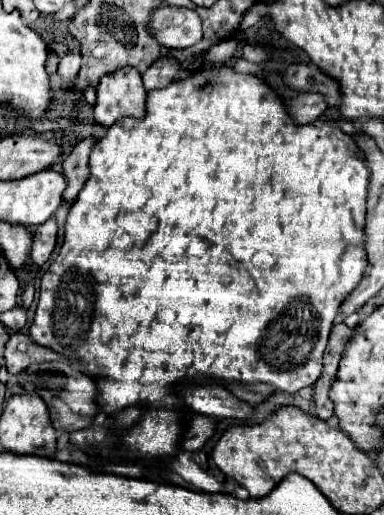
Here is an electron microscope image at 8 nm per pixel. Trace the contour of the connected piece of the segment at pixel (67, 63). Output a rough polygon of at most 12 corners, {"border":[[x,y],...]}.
{"border":[[67,35],[69,53],[59,61],[57,75],[69,89],[81,69],[79,47]]}

